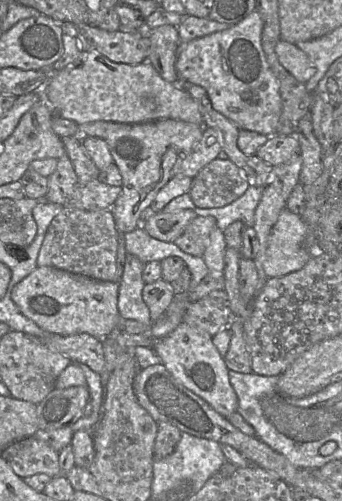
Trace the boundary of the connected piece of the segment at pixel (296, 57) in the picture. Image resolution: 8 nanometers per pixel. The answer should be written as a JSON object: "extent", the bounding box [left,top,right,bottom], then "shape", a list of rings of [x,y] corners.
{"extent":[275,39,315,84],"shape":[[[280,39],[275,52],[280,64],[300,83],[305,84],[315,74],[315,65],[296,44]]]}

